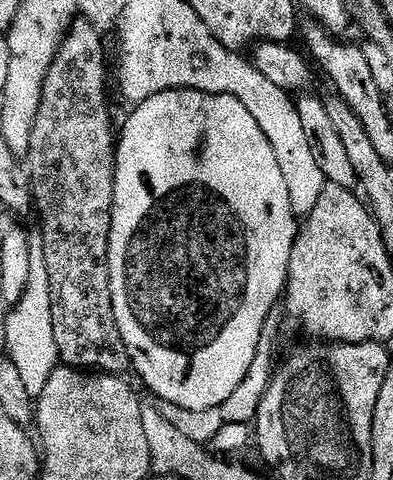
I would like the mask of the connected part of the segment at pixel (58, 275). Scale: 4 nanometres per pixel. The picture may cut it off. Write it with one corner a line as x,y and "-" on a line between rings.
77,19
70,26
69,32
58,48
58,53
46,73
46,81
42,84
42,103
31,130
30,151
27,158
29,182
33,185
35,213
41,216
39,222
43,235
43,255
47,259
47,279
51,279
51,315
55,327
55,347
62,366
82,371
100,371
114,375
125,375
130,372
129,352
123,343
123,335
119,335
119,327
115,323
115,311
109,286
109,232
113,218
113,196
115,195
115,171
117,170
117,153
115,129
113,133
113,113
109,110
109,85
111,89
111,65
105,62
105,41
103,33
86,19

